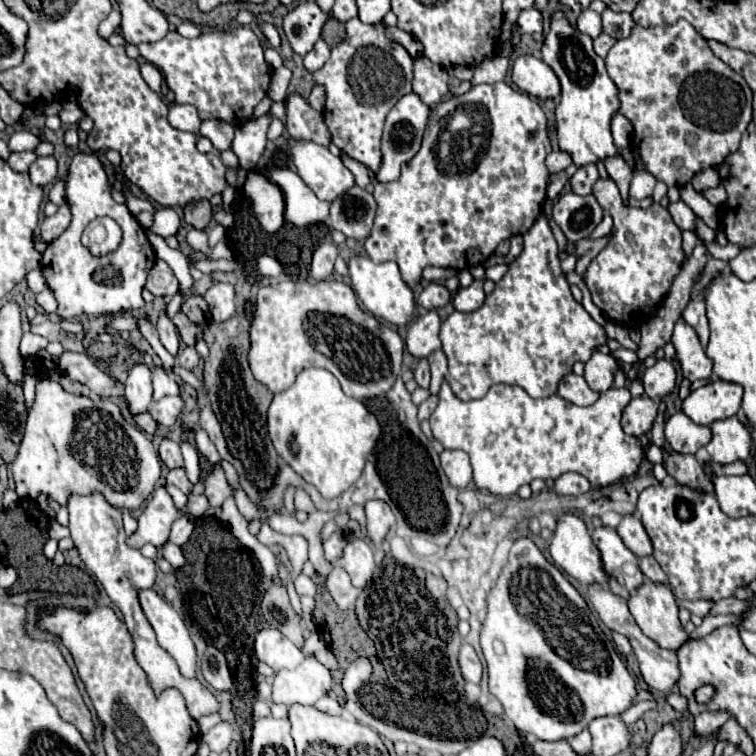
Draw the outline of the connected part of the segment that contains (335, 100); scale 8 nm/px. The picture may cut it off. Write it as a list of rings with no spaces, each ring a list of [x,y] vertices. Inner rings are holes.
[[[360,18],[346,22],[346,40],[332,48],[330,60],[312,78],[326,92],[324,122],[332,134],[332,142],[372,172],[380,168],[380,136],[386,114],[394,108],[402,94],[412,92],[414,60],[394,40],[386,36],[386,26],[364,24]]]

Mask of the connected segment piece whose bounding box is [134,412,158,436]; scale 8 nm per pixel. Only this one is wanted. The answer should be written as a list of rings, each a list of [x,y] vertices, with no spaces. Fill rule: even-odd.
[[[148,412],[136,414],[136,416],[134,416],[134,422],[136,422],[136,424],[138,424],[138,426],[144,430],[144,432],[148,432],[150,436],[154,434],[154,430],[156,430],[156,426],[158,426],[158,424],[152,420],[152,416],[150,416]]]

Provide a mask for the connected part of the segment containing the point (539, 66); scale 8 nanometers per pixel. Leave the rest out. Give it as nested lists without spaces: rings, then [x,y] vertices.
[[[518,56],[512,64],[512,82],[530,96],[540,100],[558,98],[560,82],[552,68],[536,56]]]

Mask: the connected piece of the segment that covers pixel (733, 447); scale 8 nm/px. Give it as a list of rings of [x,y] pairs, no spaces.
[[[736,416],[714,422],[710,430],[712,430],[712,440],[708,442],[706,450],[712,462],[718,462],[724,466],[724,464],[732,464],[736,460],[748,458],[750,432]]]

